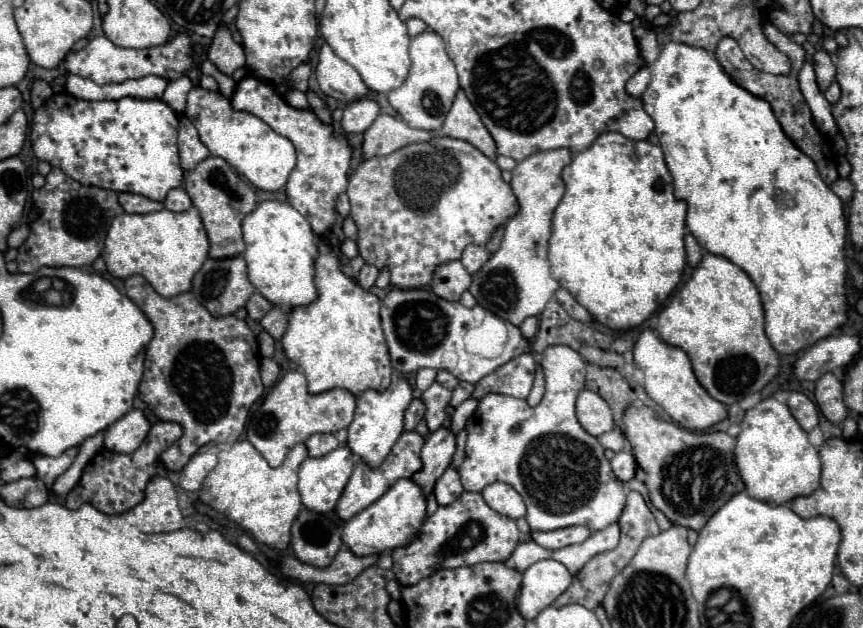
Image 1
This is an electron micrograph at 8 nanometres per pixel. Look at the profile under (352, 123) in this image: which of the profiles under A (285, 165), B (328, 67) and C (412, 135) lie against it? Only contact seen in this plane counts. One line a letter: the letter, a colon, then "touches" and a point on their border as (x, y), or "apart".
A: apart
B: touches (357, 99)
C: touches (372, 122)

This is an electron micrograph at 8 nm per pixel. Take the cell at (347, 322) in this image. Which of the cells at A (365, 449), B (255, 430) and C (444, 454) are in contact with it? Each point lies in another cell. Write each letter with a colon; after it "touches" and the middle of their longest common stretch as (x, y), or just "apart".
A: touches (376, 389)
B: touches (323, 391)
C: apart

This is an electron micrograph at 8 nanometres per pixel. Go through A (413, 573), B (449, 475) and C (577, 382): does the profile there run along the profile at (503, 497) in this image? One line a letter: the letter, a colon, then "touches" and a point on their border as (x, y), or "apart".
A: touches (494, 509)
B: apart
C: touches (513, 488)

